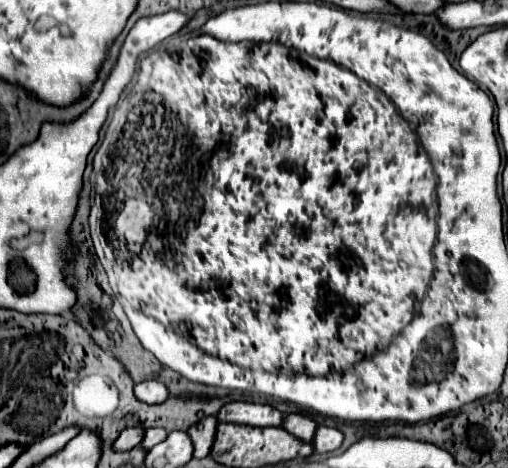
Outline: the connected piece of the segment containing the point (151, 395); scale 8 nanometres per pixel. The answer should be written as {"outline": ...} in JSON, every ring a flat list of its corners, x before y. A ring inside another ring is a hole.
{"outline":[[159,379,143,381,143,383,135,385,135,395,137,395,139,401,153,405,153,403,163,403,169,397,169,389]]}

